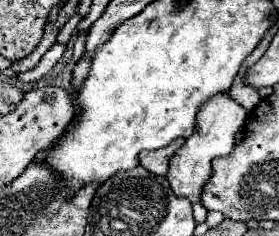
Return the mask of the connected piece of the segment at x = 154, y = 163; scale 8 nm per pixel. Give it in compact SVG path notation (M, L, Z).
M176 139L170 145L156 149L156 151L142 151L140 153L140 165L144 169L148 169L154 175L166 175L168 167L170 167L170 159L172 155L184 145L184 139Z

